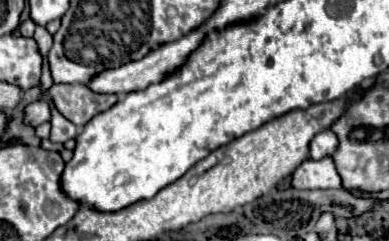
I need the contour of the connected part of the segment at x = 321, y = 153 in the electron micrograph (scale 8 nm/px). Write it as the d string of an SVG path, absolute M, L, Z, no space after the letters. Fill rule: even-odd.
M329 129L317 133L309 143L311 159L321 159L321 157L327 157L327 155L333 155L335 149L337 149L337 137Z

